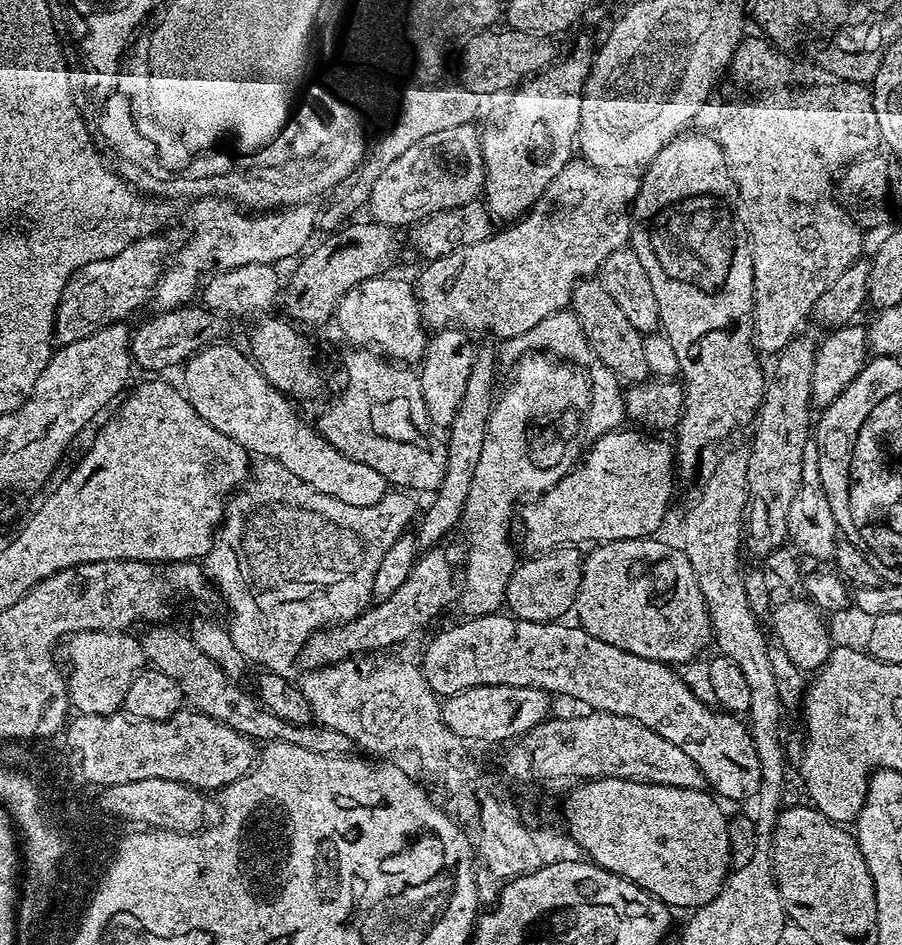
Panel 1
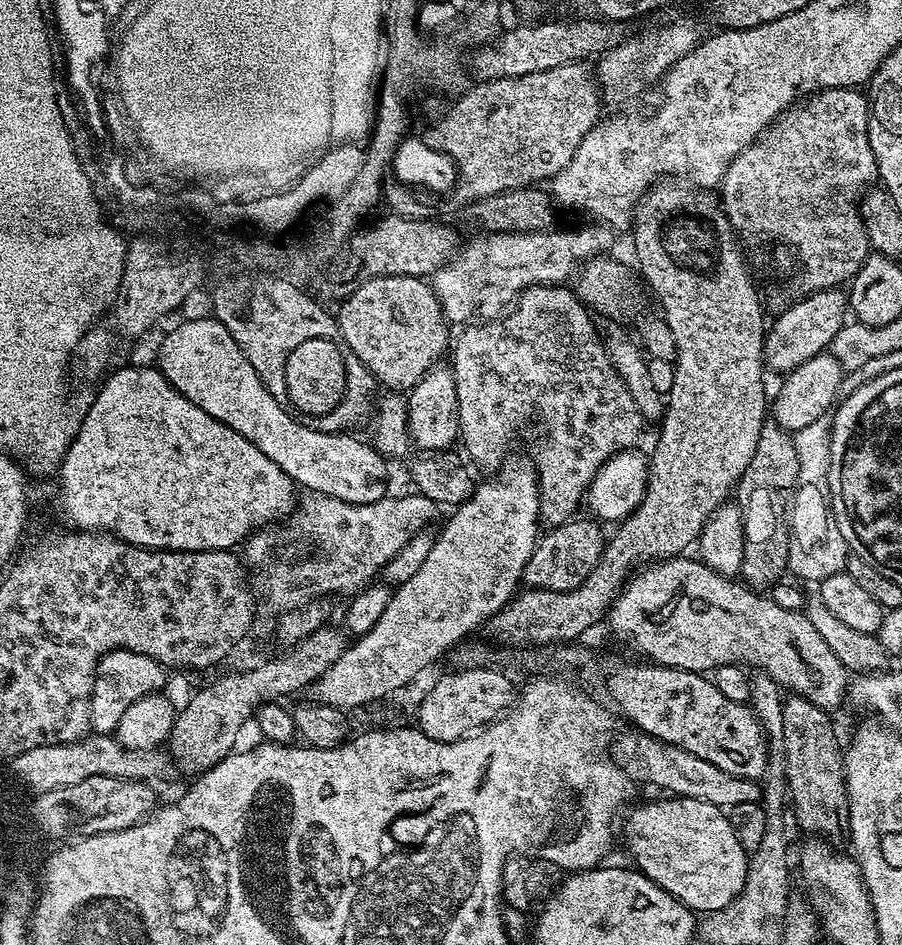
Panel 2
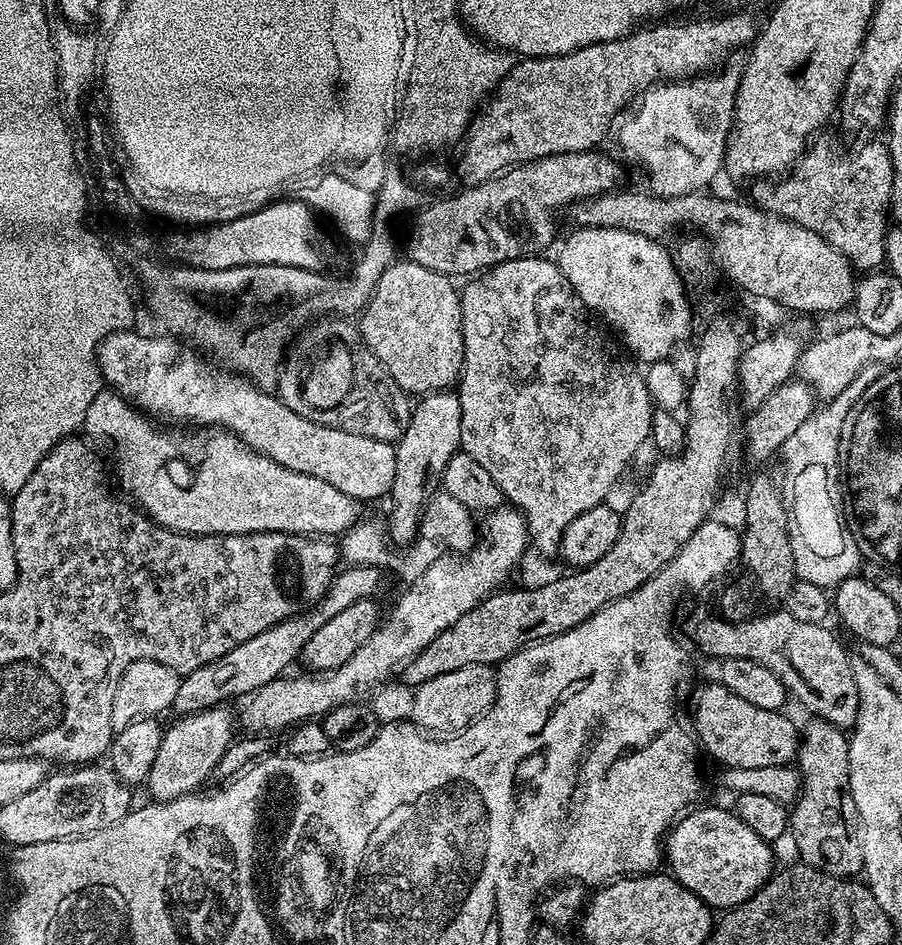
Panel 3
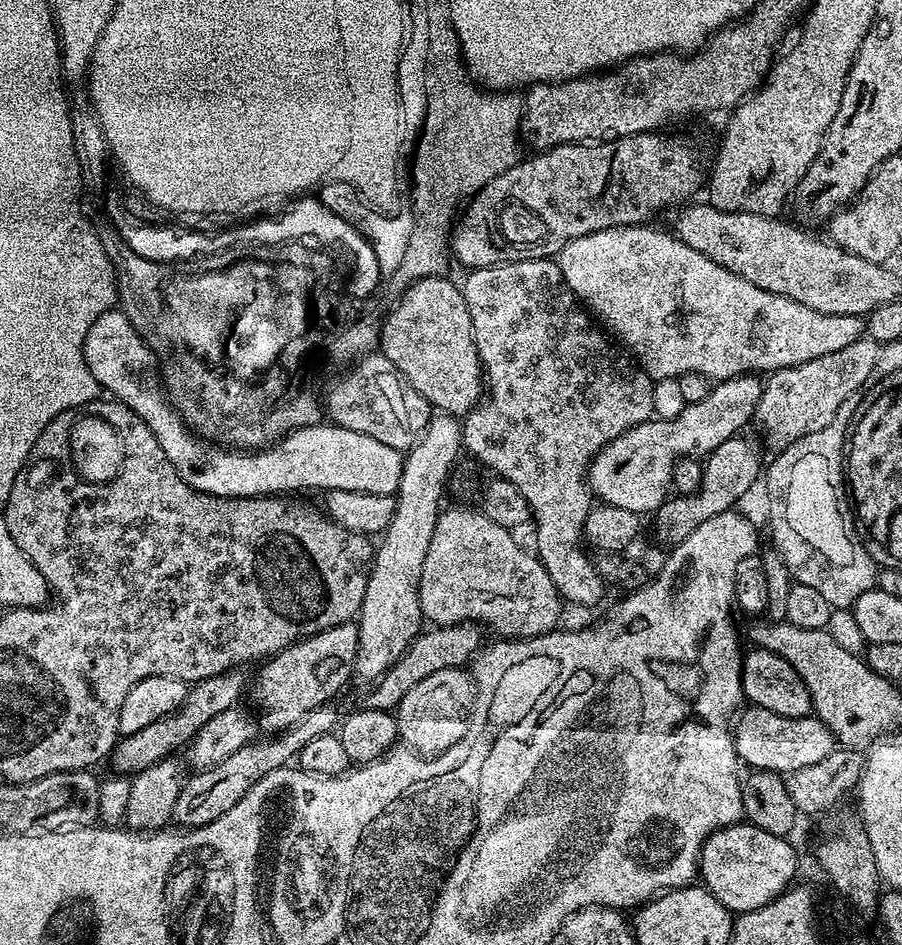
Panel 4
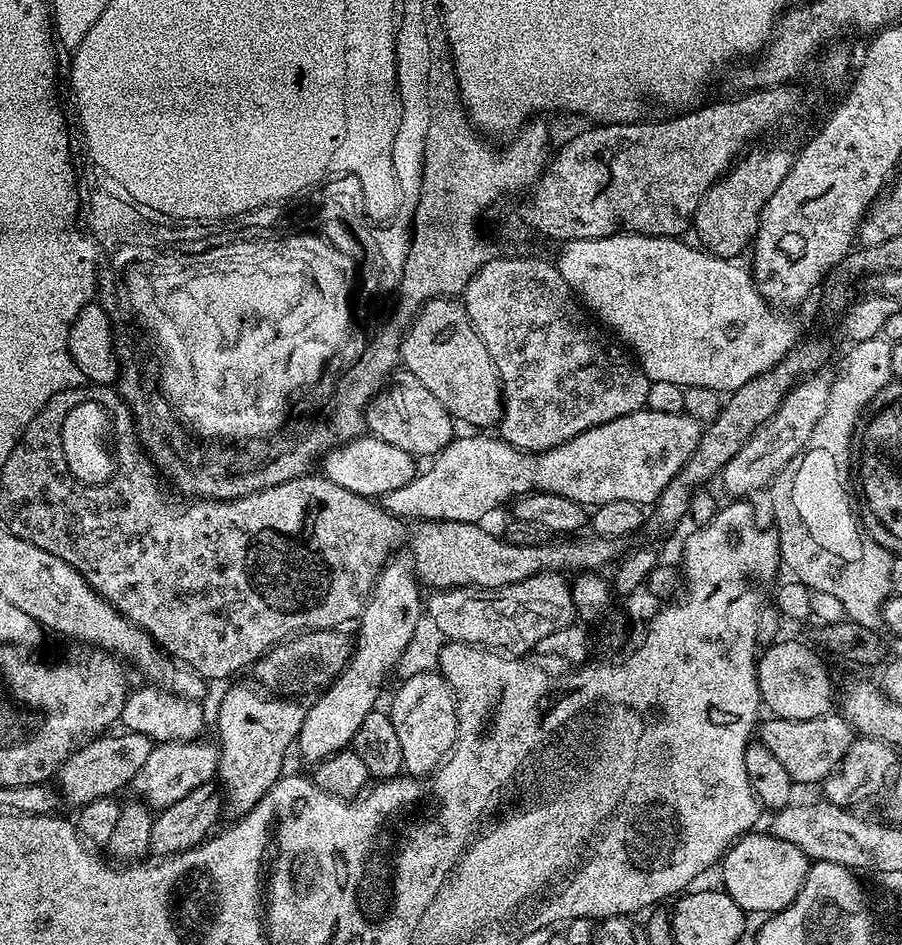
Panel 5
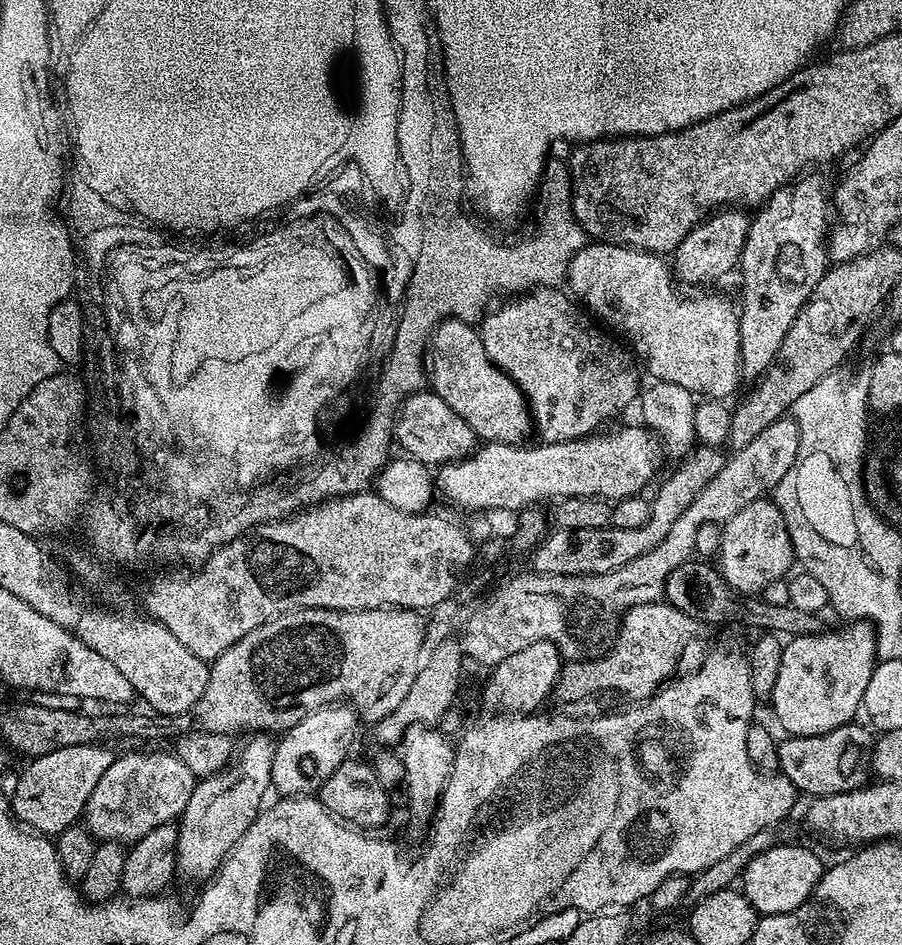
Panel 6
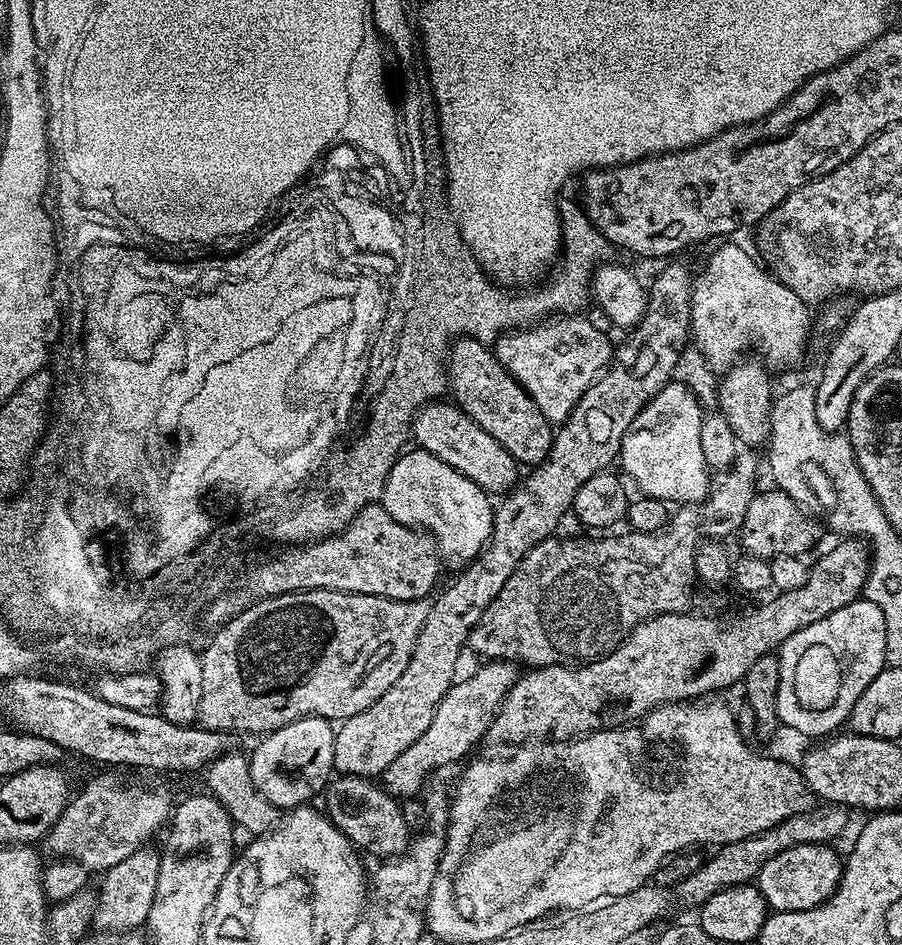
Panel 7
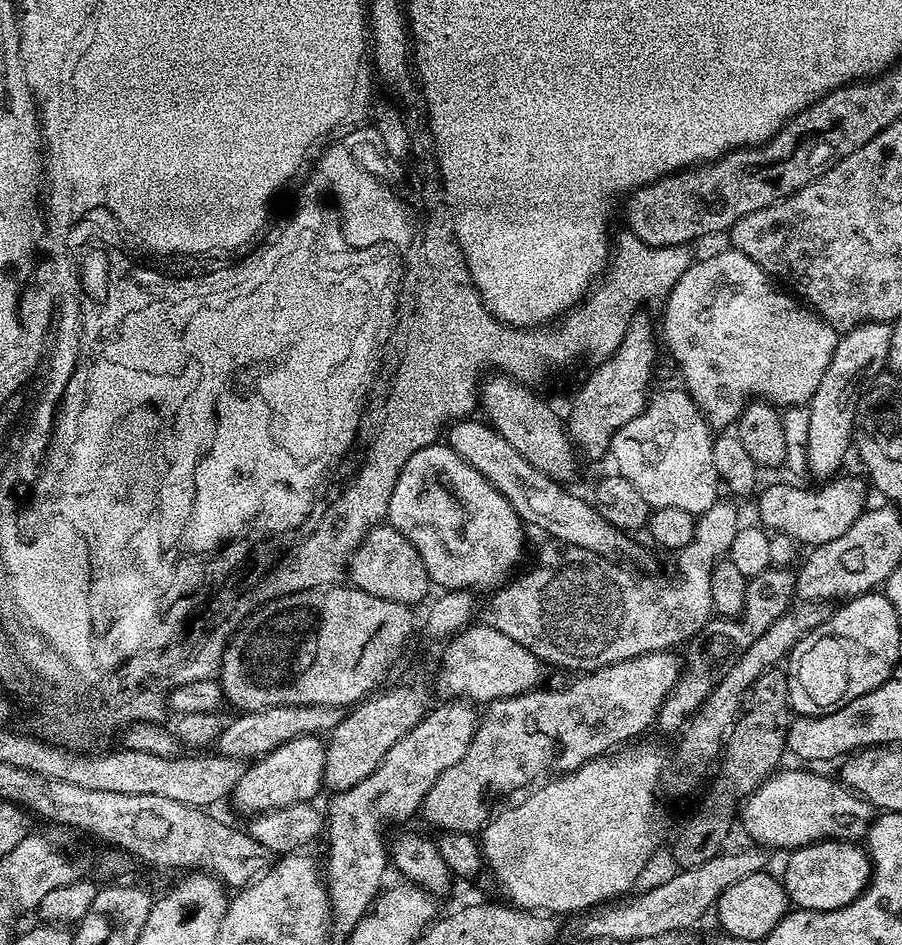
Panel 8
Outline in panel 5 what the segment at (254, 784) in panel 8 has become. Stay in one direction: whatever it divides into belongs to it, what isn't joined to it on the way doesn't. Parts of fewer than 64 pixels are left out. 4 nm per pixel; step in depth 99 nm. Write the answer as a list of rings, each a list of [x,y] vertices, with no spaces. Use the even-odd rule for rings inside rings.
[[[407,555],[406,557],[399,556],[389,559],[385,564],[372,588],[372,593],[364,601],[364,610],[358,617],[360,633],[354,636],[354,651],[351,653],[351,660],[348,661],[347,667],[328,687],[323,689],[322,694],[315,697],[317,700],[308,708],[306,718],[302,722],[298,749],[300,748],[301,758],[309,760],[309,765],[315,766],[321,760],[347,749],[353,743],[362,722],[377,707],[376,699],[379,698],[380,691],[383,690],[384,683],[388,680],[388,675],[393,675],[399,659],[410,645],[410,640],[414,638],[415,626],[418,625],[418,620],[422,615],[422,596],[420,600],[422,588],[418,583],[413,561]]]

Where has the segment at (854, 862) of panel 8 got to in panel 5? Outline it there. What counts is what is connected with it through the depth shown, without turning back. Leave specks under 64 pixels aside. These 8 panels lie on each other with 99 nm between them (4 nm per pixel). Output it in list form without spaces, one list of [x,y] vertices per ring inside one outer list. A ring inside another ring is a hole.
[[[753,831],[747,836],[741,836],[719,861],[720,880],[723,891],[728,893],[734,902],[746,914],[764,912],[771,914],[780,912],[786,906],[793,904],[806,882],[808,856],[798,850],[790,842],[782,842],[782,838],[774,838],[767,831]]]

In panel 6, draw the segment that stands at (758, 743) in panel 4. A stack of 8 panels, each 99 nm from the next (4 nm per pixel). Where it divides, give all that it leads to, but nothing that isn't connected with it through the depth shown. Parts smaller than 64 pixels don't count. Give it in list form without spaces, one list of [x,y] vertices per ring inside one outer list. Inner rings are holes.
[[[860,722],[843,724],[826,734],[788,736],[778,745],[779,771],[794,785],[797,793],[804,795],[805,792],[808,798],[853,792],[869,783],[870,752],[866,744],[864,748],[864,728]]]

